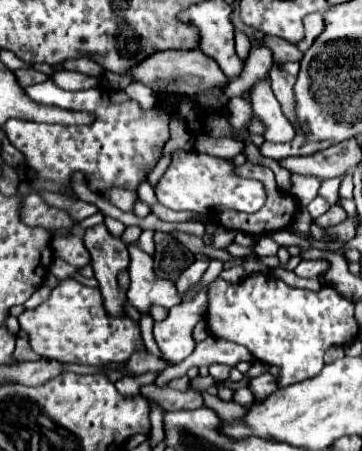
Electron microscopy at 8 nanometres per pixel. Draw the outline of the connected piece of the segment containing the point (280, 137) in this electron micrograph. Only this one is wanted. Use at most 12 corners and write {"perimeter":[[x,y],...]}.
{"perimeter":[[268,78],[250,88],[264,140],[288,142],[294,128],[282,114]]}

